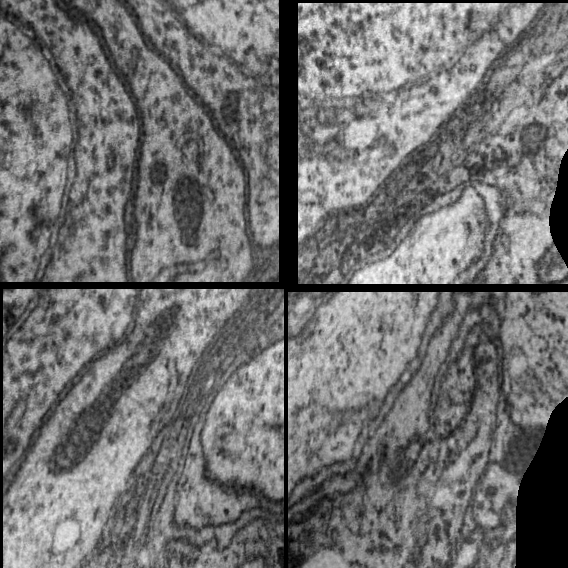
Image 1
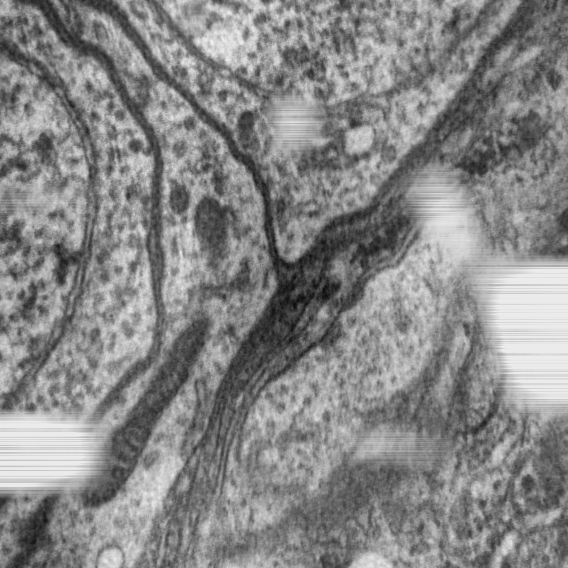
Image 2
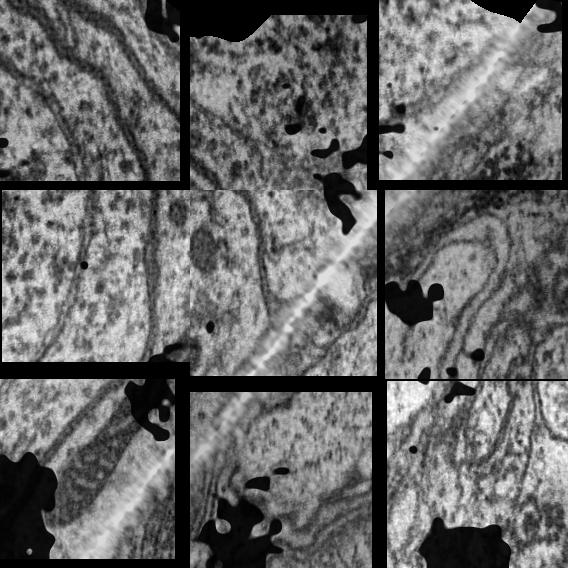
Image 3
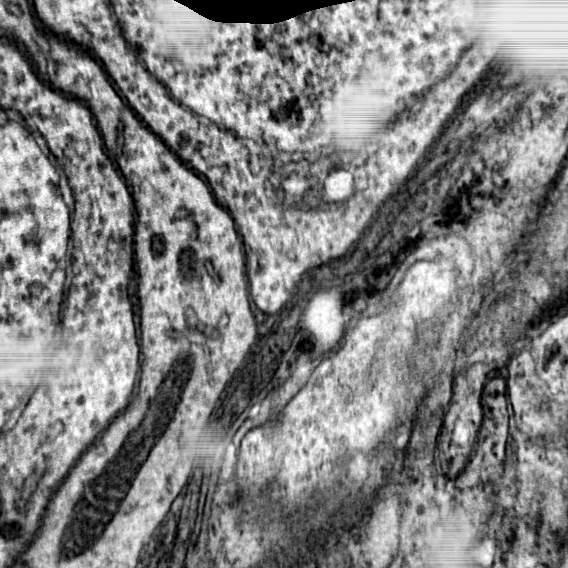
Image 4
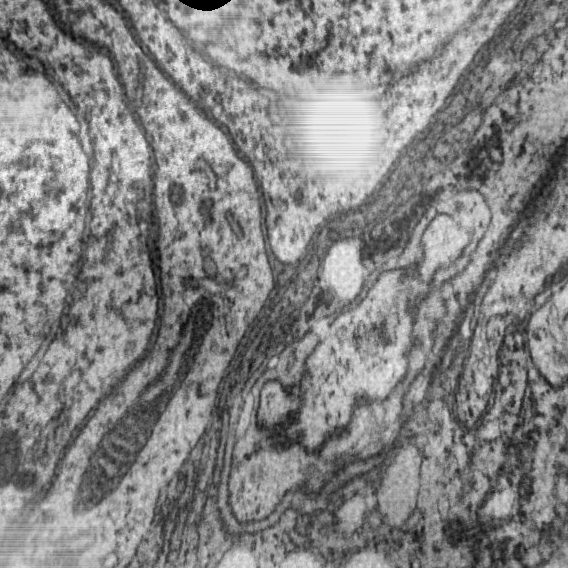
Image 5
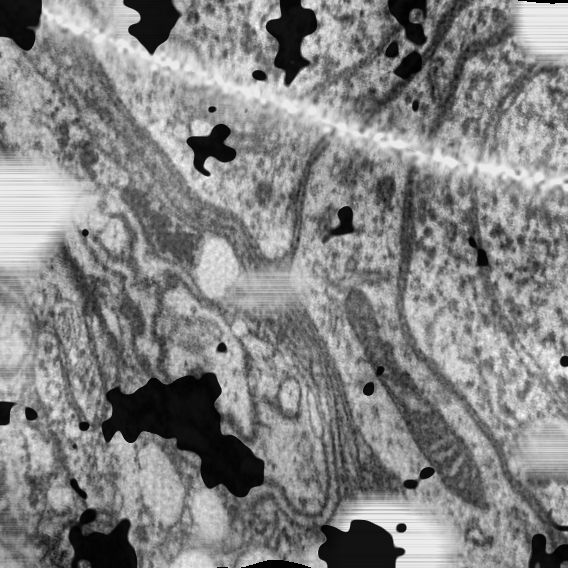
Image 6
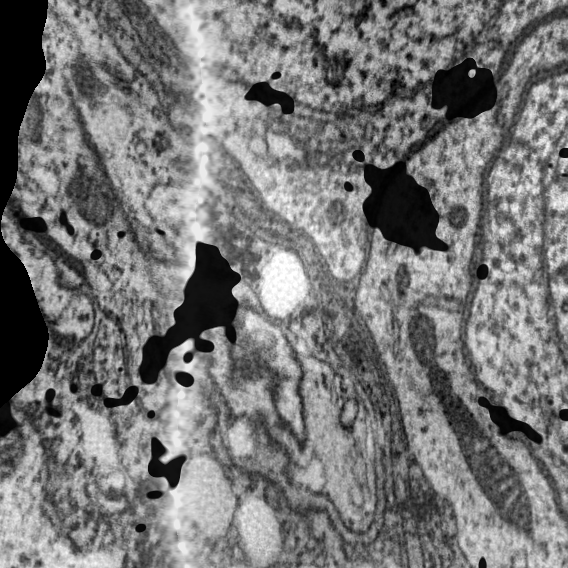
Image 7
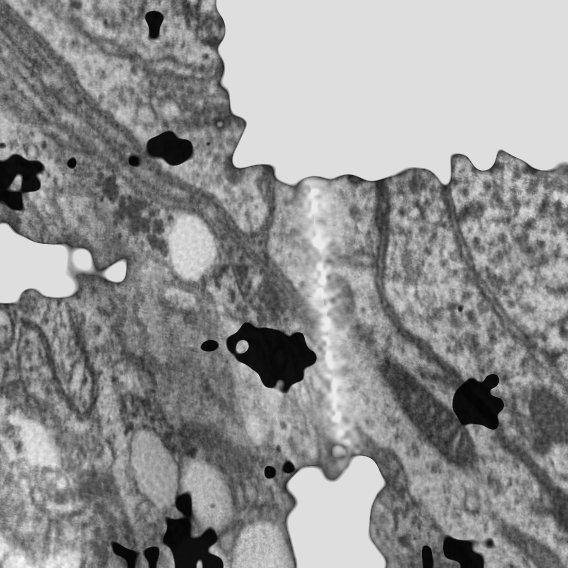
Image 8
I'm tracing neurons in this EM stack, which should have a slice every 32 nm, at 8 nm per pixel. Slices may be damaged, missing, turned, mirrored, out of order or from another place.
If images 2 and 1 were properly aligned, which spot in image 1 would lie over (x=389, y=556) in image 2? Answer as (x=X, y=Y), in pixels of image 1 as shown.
(x=345, y=556)

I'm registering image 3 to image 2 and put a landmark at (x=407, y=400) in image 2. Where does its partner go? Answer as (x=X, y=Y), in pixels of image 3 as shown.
(x=413, y=430)

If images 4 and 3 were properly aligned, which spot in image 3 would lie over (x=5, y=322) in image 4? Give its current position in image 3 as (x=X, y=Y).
(x=19, y=278)

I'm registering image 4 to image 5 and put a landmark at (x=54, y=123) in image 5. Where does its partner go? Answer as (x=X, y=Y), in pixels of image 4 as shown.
(x=34, y=173)

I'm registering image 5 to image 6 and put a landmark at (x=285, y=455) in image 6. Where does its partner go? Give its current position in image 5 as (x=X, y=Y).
(x=275, y=457)

